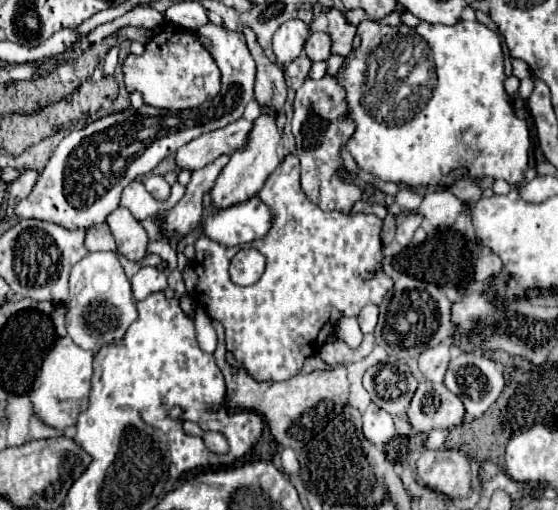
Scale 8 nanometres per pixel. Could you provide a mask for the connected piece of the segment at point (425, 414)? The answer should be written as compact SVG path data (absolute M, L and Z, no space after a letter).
M421 382L407 414L417 432L429 432L435 428L449 430L463 422L465 406L445 388L445 384Z

